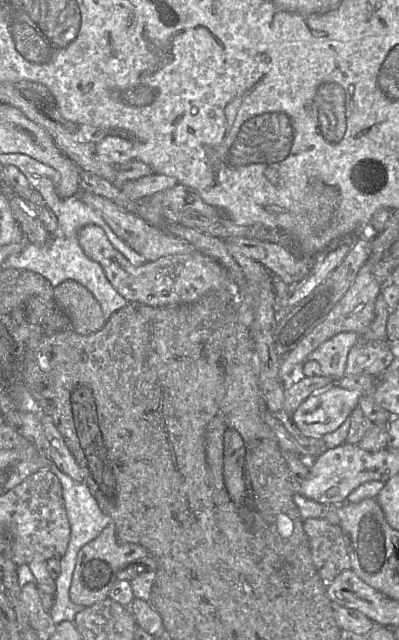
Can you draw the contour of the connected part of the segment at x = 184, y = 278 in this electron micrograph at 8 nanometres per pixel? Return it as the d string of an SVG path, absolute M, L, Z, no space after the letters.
M87 225L78 232L85 255L99 263L114 289L128 303L140 302L152 307L175 306L193 302L212 290L231 289L232 278L218 261L200 252L192 255L169 255L133 266L108 240L102 228Z

